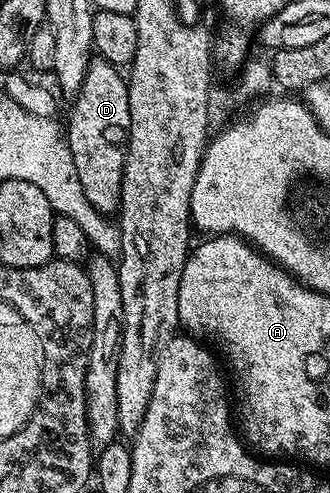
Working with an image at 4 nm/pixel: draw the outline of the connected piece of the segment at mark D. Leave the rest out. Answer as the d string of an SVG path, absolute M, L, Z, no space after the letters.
M92 57L85 72L85 80L73 96L72 102L75 103L72 104L71 115L67 118L67 124L65 123L65 139L69 152L72 153L73 164L76 165L82 189L93 208L106 216L114 215L119 209L119 197L123 192L123 166L127 163L127 141L131 131L128 79L124 75L122 78L119 74L122 73L104 58Z

